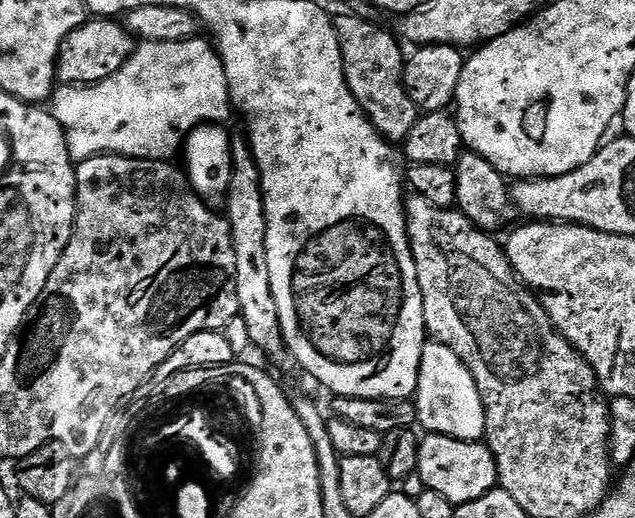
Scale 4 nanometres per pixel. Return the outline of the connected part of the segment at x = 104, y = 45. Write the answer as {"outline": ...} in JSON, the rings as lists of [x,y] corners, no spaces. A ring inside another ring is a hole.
{"outline":[[[94,16],[66,37],[58,53],[57,81],[63,86],[93,86],[111,78],[134,55],[136,39],[121,21]]]}

